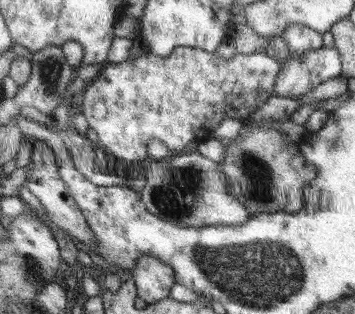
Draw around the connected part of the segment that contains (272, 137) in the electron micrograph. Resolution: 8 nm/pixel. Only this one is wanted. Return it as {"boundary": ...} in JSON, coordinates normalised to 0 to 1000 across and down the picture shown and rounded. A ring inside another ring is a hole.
{"boundary":[[[704,373],[682,389],[685,420],[634,468],[634,506],[617,519],[623,548],[645,567],[645,611],[707,682],[730,675],[842,678],[862,656],[859,602],[893,567],[887,525],[848,494],[842,452],[814,465],[803,427],[724,401]],[[713,401],[710,414],[701,414]]]}

